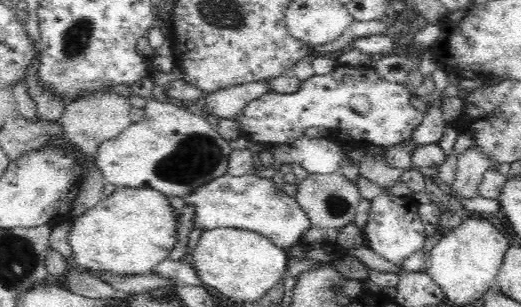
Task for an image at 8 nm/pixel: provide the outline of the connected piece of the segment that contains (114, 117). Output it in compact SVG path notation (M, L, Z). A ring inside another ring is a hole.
M115 92L87 94L65 105L59 123L63 127L65 138L80 148L89 161L93 162L97 149L103 141L113 140L131 126L130 110L128 99Z

